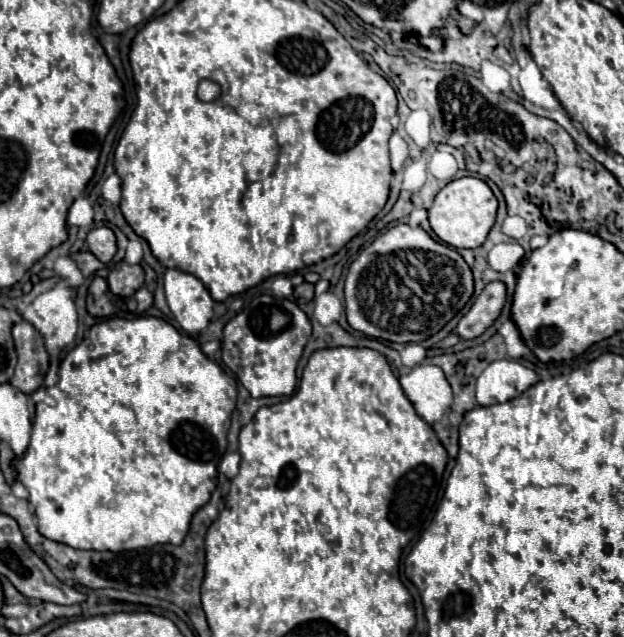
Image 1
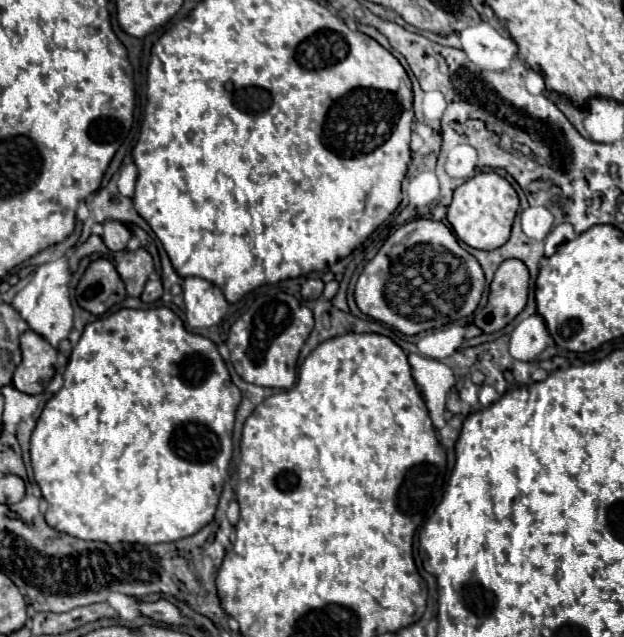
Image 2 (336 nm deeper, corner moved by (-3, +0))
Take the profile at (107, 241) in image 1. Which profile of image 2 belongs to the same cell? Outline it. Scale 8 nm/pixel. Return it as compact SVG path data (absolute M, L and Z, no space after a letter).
M117 220L105 222L105 232L103 232L103 242L111 252L119 252L127 248L127 242L131 238L131 230Z

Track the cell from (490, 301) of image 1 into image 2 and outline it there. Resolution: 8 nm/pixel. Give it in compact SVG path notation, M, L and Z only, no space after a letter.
M505 260L491 282L487 306L475 314L475 326L483 332L497 332L505 328L527 304L529 270L521 260Z

